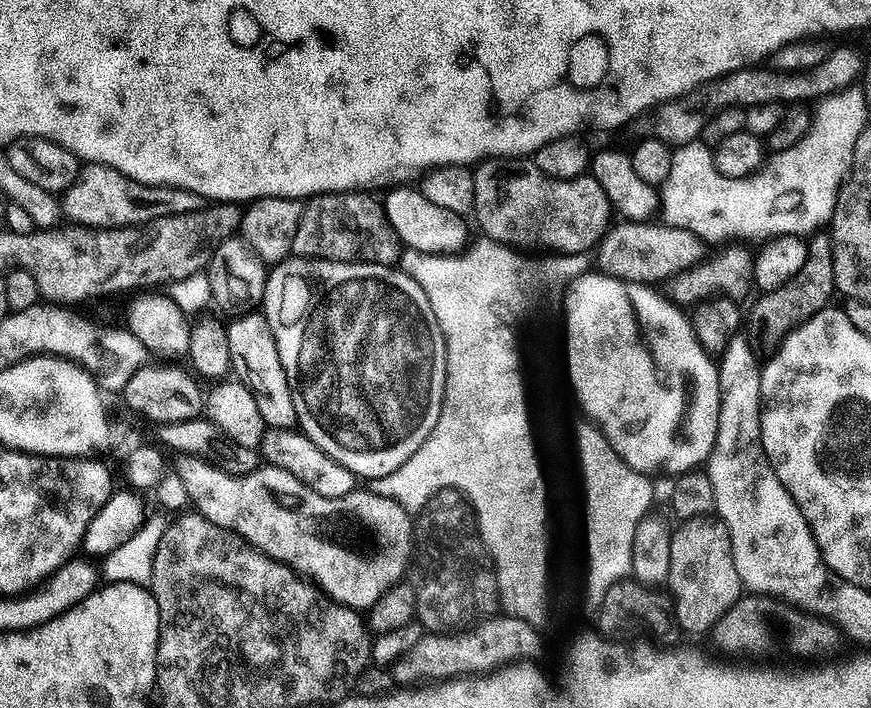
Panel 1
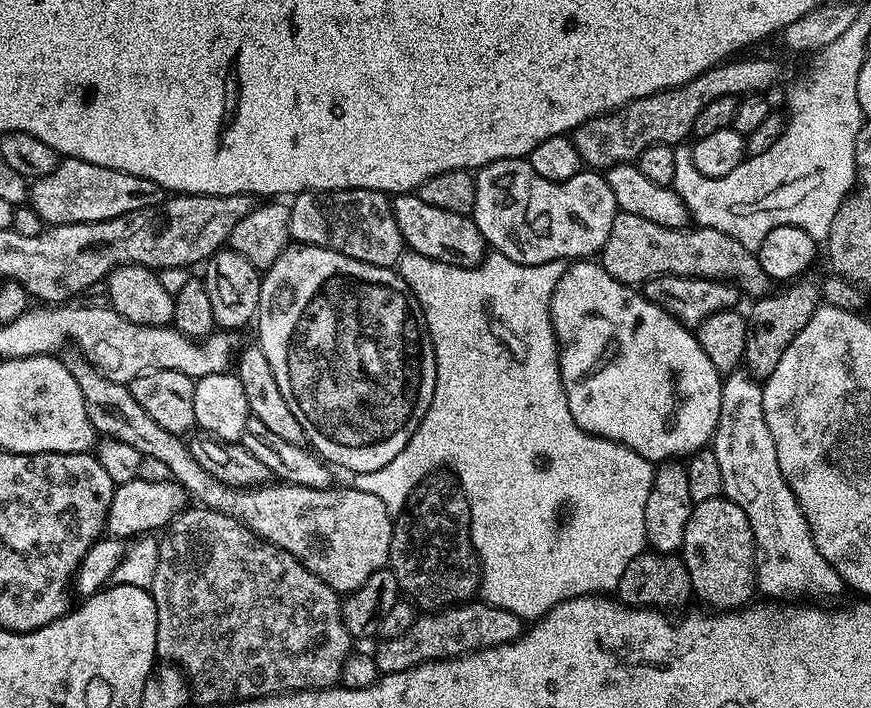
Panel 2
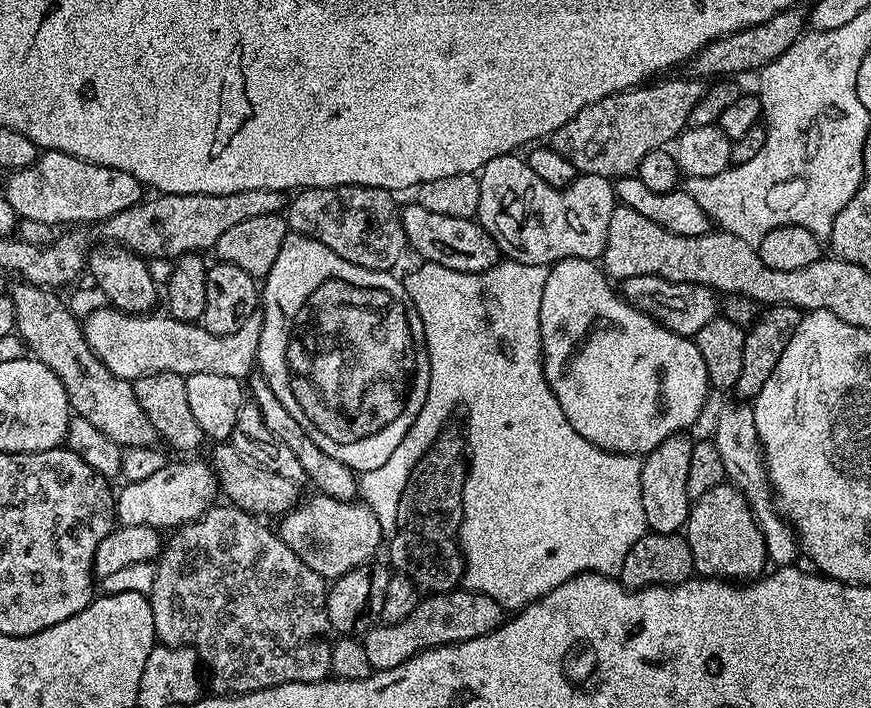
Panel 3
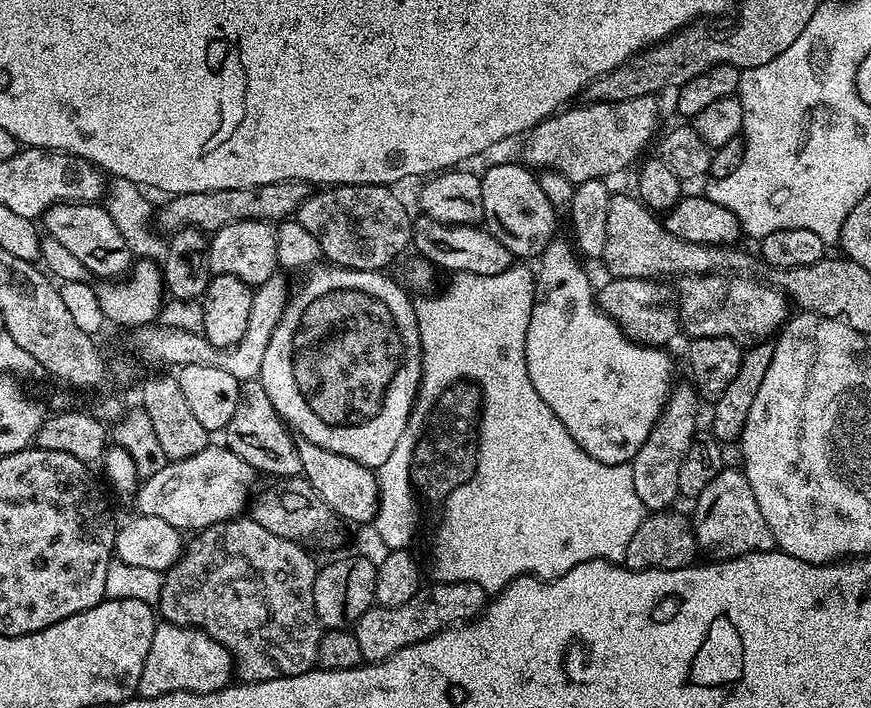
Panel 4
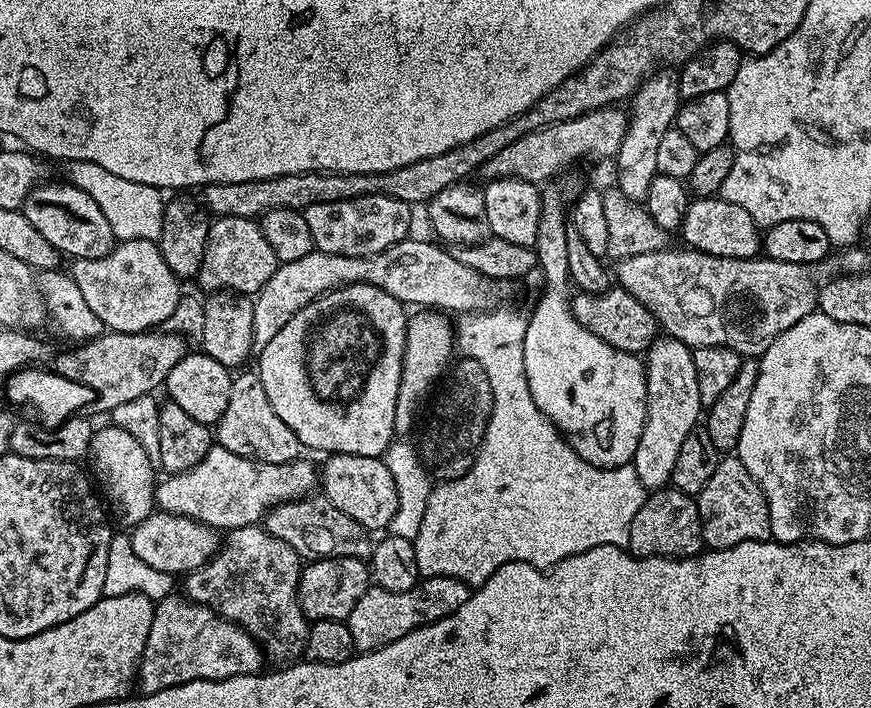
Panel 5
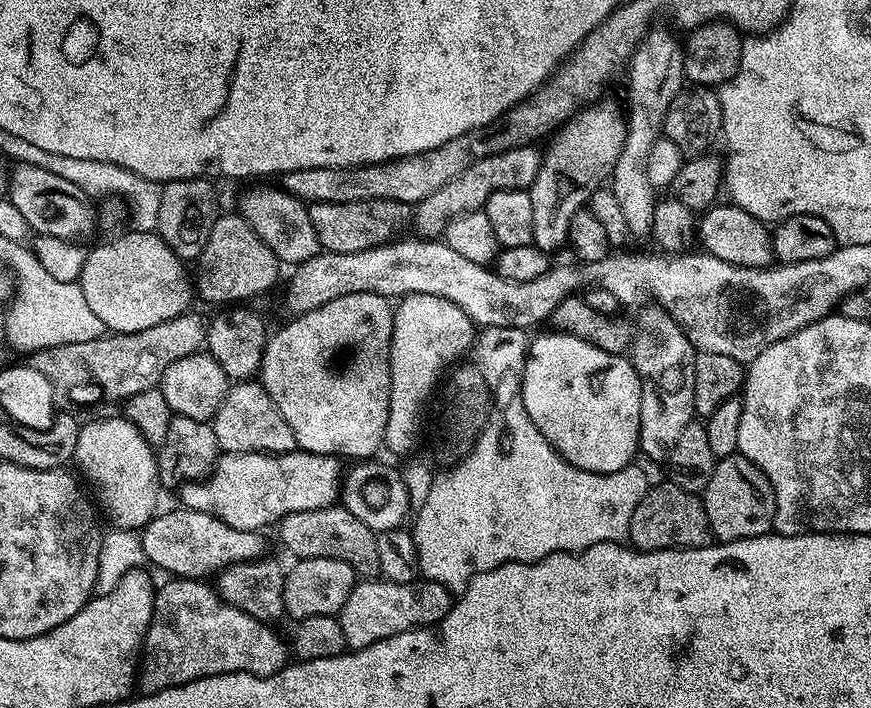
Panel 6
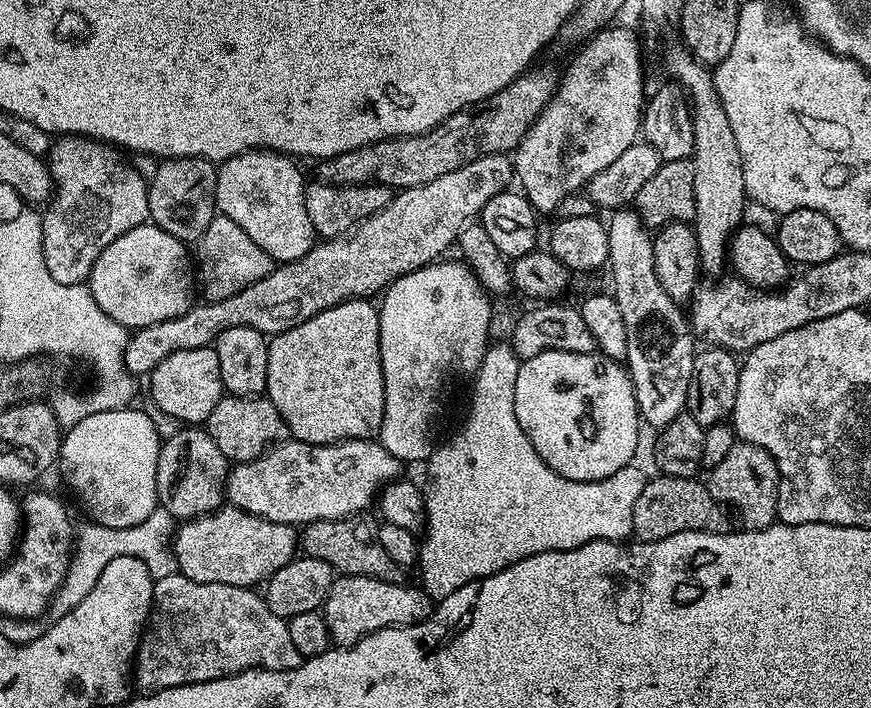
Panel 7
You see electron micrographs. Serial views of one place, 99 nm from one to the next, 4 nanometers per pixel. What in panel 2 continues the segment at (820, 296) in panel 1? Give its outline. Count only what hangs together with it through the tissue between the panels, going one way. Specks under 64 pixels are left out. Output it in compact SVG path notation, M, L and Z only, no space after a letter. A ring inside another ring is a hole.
M797 278L784 288L781 292L773 291L765 294L755 301L752 309L747 309L746 319L748 321L748 333L746 334L746 350L744 351L743 363L755 376L763 382L774 374L778 362L782 362L782 354L786 354L786 346L798 338L798 334L814 318L814 314L822 306L820 300L820 288L809 278Z

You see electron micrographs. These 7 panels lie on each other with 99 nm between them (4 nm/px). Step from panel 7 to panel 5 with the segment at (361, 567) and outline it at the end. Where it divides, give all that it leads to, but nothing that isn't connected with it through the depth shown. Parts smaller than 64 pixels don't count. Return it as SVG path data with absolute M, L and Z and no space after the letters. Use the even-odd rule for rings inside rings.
M309 494L302 500L291 500L282 502L278 506L268 509L268 515L262 521L262 527L265 532L271 534L274 538L282 538L290 550L294 550L305 561L329 560L330 558L358 558L367 561L373 552L374 540L368 536L369 529L363 528L350 514L342 514L334 502L330 502L323 494Z

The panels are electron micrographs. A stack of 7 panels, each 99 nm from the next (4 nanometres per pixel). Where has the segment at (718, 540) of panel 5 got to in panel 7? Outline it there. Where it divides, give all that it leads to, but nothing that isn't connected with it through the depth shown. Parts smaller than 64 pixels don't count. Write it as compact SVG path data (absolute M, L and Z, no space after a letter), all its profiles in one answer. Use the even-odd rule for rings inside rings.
M738 442L730 454L726 454L726 458L722 458L722 462L718 462L718 466L714 466L707 475L706 485L710 494L717 503L729 509L736 508L745 529L759 530L777 523L780 475L774 458L765 448Z

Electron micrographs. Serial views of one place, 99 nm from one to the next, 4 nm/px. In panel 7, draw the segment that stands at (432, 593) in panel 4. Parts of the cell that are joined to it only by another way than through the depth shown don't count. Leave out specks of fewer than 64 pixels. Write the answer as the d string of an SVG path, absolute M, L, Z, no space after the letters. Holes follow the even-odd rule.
M337 575L330 586L330 594L324 599L322 615L326 626L329 628L331 643L341 648L348 648L357 644L362 638L374 634L383 628L401 628L407 624L422 622L432 613L434 601L423 587L407 588L407 583L391 584L378 578L366 578L365 576Z

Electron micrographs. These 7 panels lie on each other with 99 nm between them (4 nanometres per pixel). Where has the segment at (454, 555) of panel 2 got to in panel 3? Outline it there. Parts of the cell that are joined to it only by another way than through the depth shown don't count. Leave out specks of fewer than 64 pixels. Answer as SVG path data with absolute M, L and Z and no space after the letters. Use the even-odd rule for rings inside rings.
M429 448L428 455L415 470L409 471L409 480L402 485L404 493L397 506L396 530L391 534L388 556L391 567L404 573L413 581L421 593L451 592L461 587L464 579L464 553L460 551L460 522L464 513L464 483L468 477L469 461L460 448Z

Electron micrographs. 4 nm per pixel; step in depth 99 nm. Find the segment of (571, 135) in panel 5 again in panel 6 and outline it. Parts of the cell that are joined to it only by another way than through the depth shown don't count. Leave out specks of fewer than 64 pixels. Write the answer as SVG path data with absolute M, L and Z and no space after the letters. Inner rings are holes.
M532 146L506 150L502 154L494 154L490 158L482 158L478 162L466 166L466 170L462 170L462 174L458 174L458 178L450 178L450 182L446 182L446 186L442 186L440 190L434 190L434 194L430 194L425 200L421 200L419 204L415 205L414 220L416 216L416 228L420 231L417 233L424 238L439 237L443 233L444 227L455 216L460 216L464 212L481 211L490 198L490 194L502 190L522 192L531 188L540 169L541 153L535 152L536 150Z

